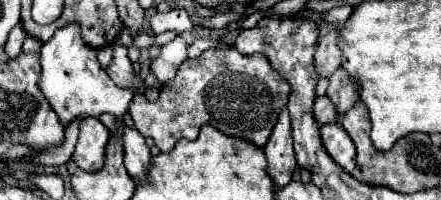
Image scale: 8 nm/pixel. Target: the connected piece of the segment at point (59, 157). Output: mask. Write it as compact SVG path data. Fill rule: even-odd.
M74 119L68 129L66 129L66 137L60 145L54 145L48 149L48 155L42 153L38 157L38 165L64 165L66 161L70 161L72 151L74 151L74 143L78 139L78 123L80 119Z

